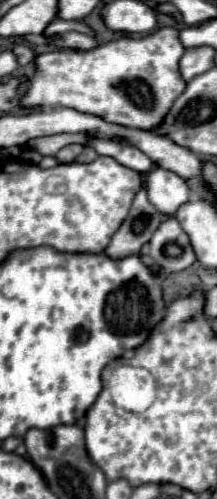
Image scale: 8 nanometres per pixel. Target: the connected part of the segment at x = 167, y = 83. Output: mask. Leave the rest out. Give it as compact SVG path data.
M159 28L143 38L123 36L105 42L89 52L57 50L35 58L37 74L33 76L21 104L25 108L51 110L57 104L87 114L97 114L107 122L155 130L163 124L173 102L183 94L187 82L181 78L179 60L185 48L177 28Z

